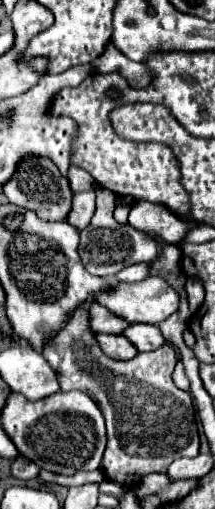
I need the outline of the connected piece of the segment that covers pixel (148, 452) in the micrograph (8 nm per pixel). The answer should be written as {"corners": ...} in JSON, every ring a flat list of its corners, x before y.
{"corners":[[85,304,79,306,67,326,43,346,41,354,55,370,63,392,87,392,103,412,107,424,107,450,101,466,109,480,135,488,145,474,167,472,175,458,193,458,199,454,197,426,189,416,193,408,191,394,179,390,171,380,179,360,171,344,163,344,151,352,139,352,131,360,113,360,95,344]]}

